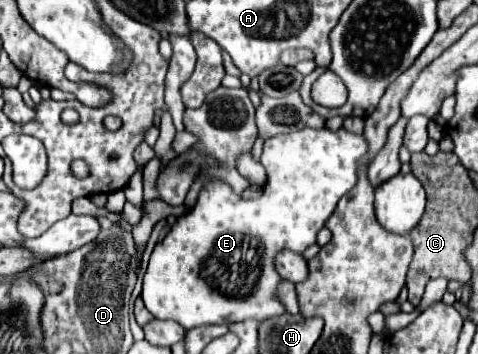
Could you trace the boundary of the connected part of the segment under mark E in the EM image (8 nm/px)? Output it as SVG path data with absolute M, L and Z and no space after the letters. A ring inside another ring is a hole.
M301 129L301 131L295 131L295 133L287 133L287 135L277 135L273 139L267 139L263 145L263 152L260 158L260 162L265 171L267 171L267 185L263 189L263 195L259 199L253 199L253 201L245 201L241 199L239 195L233 193L233 189L221 181L221 179L209 179L201 193L199 193L199 199L195 203L195 207L177 217L177 221L173 223L171 231L165 235L165 239L161 243L155 245L153 253L151 253L151 259L149 259L149 267L147 267L147 273L143 277L143 303L145 307L149 309L149 313L157 319L173 319L177 323L181 323L185 329L193 329L193 327L203 327L203 325L213 325L213 323L237 323L237 321L245 321L249 317L261 321L261 319L267 319L267 317L273 317L273 315L279 315L279 313L285 313L285 309L281 307L281 303L275 299L275 287L277 283L281 281L281 277L277 275L275 267L273 267L273 257L277 251L281 249L291 249L295 253L303 253L303 249L307 249L309 245L315 243L315 237L319 233L319 229L323 229L325 221L333 215L335 207L337 207L337 201L357 183L357 161L355 159L361 159L361 155L365 155L367 151L367 143L363 139L363 135L353 135L345 129L339 129L339 131L329 131L329 129Z

